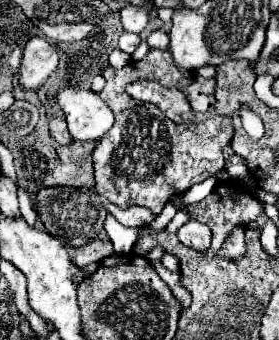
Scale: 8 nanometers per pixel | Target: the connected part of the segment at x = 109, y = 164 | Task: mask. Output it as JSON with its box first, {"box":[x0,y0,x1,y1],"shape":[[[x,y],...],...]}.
{"box":[92,49,234,215],"shape":[[[150,49],[146,59],[142,61],[130,61],[124,69],[108,67],[102,71],[102,75],[106,77],[106,87],[102,89],[100,97],[114,111],[116,123],[104,135],[104,139],[98,141],[92,159],[96,191],[118,207],[142,205],[158,215],[172,193],[188,191],[192,185],[202,183],[226,165],[222,149],[232,141],[234,135],[232,121],[228,117],[214,117],[202,123],[178,125],[166,119],[166,115],[156,105],[140,103],[124,91],[128,83],[134,83],[138,79],[160,81],[160,75],[168,69],[174,71],[170,51]]]}

